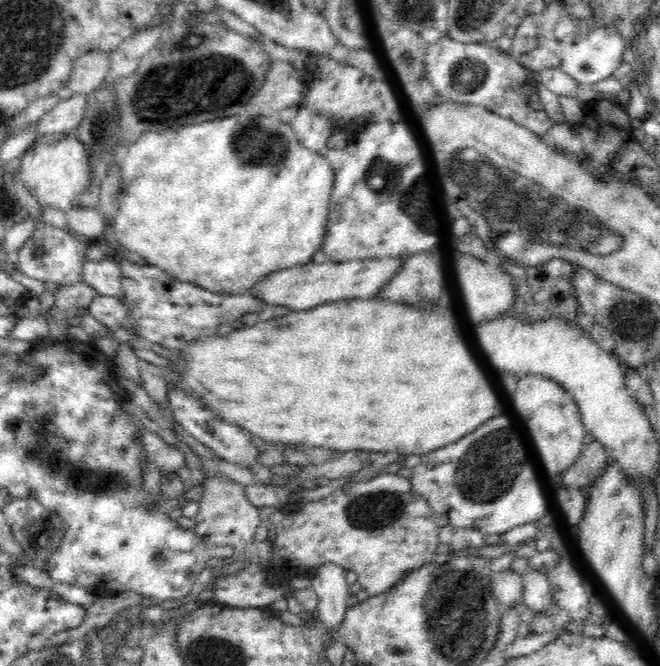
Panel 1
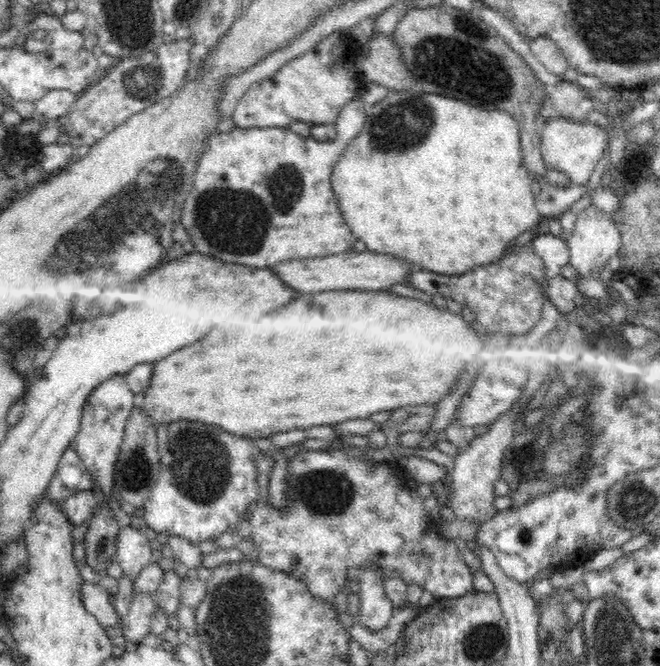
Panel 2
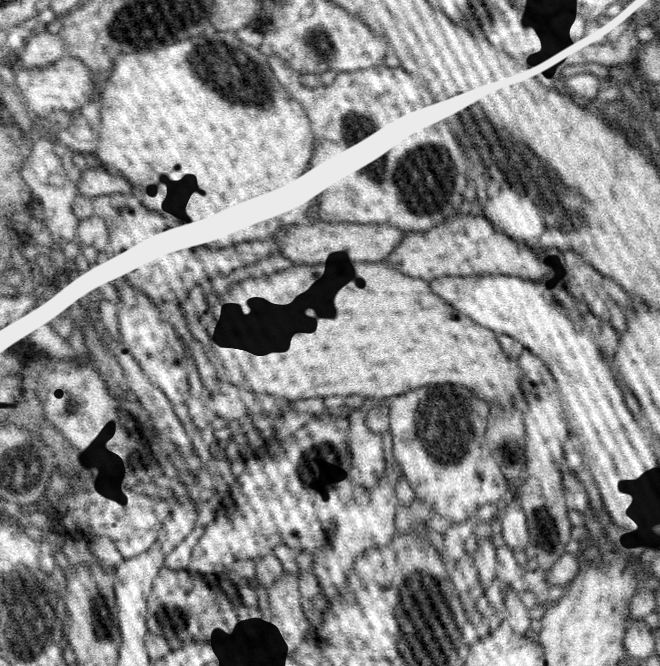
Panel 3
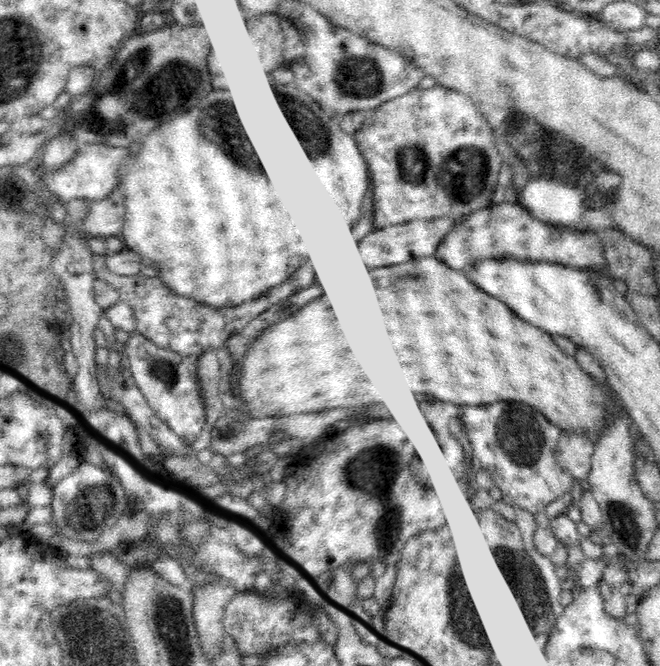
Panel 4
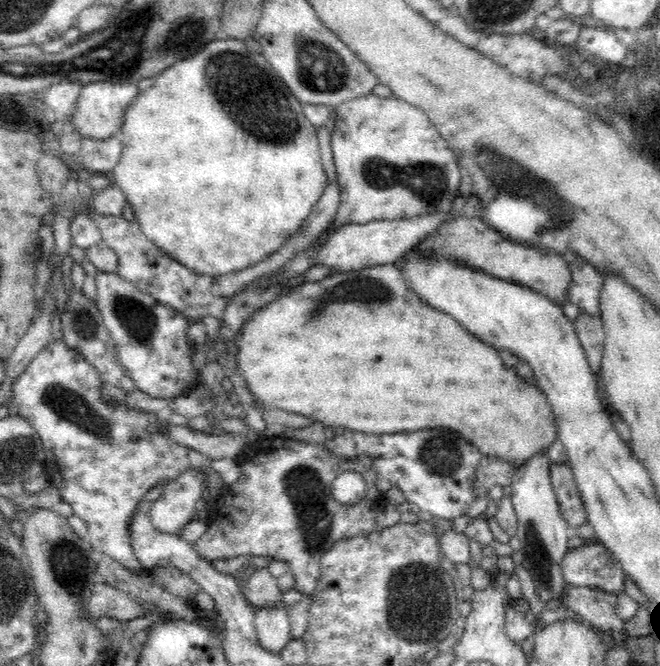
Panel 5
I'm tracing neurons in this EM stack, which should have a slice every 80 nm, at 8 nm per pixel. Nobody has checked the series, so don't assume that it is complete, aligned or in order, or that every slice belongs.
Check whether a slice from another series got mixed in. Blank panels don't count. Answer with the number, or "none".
none

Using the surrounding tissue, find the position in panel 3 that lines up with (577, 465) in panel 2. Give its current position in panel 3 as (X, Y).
(73, 434)

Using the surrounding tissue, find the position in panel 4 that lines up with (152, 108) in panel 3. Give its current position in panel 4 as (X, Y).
(174, 185)

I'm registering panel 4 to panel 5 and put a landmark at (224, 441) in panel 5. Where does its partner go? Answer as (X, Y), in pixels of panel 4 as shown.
(261, 465)

